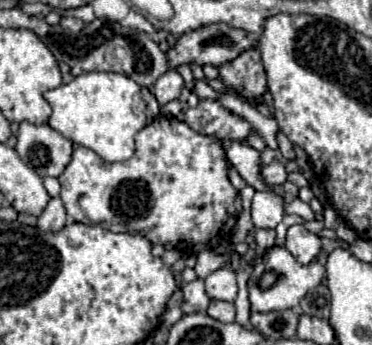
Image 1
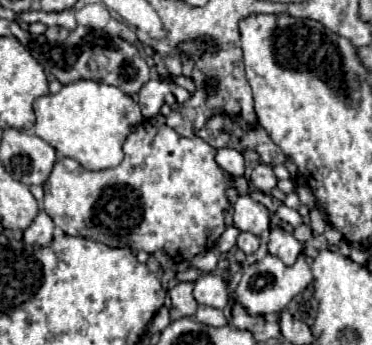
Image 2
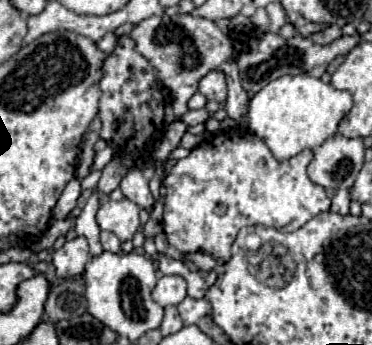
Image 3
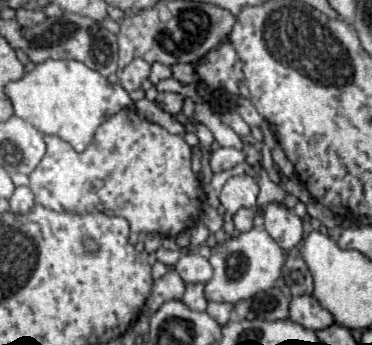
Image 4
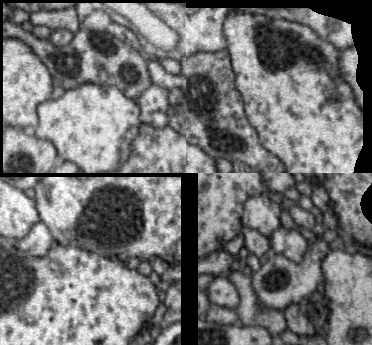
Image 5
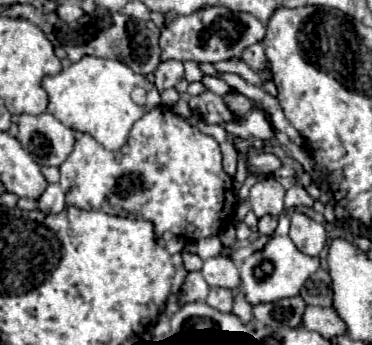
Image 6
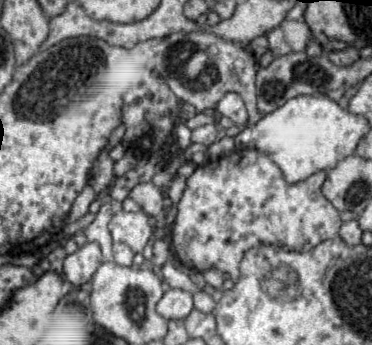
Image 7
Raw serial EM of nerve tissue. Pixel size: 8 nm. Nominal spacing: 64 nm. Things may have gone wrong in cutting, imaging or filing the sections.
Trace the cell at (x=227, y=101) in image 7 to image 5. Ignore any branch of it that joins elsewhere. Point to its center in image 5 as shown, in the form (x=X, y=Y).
(x=153, y=103)

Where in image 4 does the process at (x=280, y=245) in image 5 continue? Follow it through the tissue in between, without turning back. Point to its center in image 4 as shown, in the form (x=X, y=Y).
(x=286, y=228)

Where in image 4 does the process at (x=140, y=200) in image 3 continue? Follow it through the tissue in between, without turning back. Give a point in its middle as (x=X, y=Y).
(x=223, y=160)

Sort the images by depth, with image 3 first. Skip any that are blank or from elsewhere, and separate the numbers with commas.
3, 7, 4, 6, 1, 2, 5

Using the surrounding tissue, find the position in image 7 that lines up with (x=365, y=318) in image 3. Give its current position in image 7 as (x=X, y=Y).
(x=371, y=343)

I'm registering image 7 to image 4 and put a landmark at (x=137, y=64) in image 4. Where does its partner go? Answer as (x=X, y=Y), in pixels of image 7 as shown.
(x=234, y=101)

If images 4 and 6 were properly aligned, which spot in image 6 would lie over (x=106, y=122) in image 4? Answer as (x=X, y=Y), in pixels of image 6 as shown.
(x=138, y=121)

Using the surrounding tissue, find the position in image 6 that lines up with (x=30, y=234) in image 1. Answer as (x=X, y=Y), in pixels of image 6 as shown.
(x=30, y=222)

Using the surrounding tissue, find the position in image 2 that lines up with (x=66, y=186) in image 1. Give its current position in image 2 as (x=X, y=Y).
(x=51, y=195)

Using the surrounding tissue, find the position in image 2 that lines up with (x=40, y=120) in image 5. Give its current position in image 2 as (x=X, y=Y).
(x=38, y=117)

